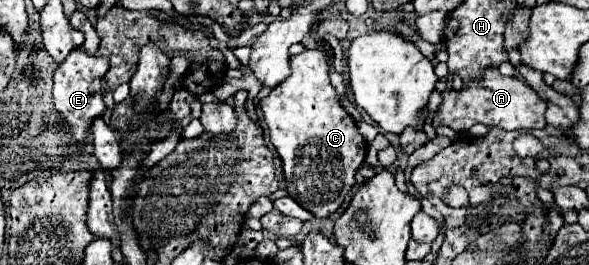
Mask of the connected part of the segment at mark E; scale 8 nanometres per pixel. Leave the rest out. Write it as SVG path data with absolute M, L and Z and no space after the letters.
M74 48L54 72L54 106L62 114L62 118L72 124L72 134L76 142L84 142L92 118L104 114L106 110L106 104L102 102L100 80L108 72L108 68L108 58L92 56L84 48Z

